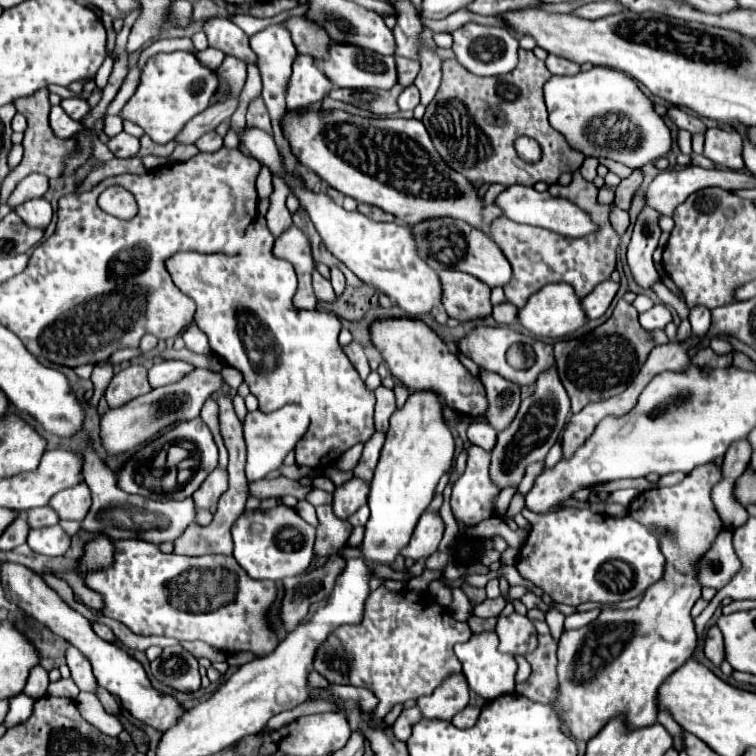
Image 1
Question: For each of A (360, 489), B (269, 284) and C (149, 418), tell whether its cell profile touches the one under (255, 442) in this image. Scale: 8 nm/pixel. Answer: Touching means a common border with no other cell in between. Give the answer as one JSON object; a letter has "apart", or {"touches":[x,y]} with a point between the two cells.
{"A":"apart","B":{"touches":[298,405]},"C":"apart"}

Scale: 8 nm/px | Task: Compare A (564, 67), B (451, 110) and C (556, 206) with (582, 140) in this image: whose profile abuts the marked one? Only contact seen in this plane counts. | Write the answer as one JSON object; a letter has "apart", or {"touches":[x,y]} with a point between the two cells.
{"A":{"touches":[566,75]},"B":{"touches":[552,125]},"C":"apart"}

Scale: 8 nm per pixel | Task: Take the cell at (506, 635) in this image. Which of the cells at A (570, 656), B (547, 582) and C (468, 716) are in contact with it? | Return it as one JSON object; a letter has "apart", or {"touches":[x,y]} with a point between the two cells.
{"A":"apart","B":"apart","C":"apart"}

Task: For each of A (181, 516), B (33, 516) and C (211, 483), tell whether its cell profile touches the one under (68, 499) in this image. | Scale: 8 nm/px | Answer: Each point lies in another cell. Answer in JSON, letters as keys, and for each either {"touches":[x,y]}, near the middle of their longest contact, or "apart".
{"A":{"touches":[91,499]},"B":{"touches":[54,511]},"C":"apart"}

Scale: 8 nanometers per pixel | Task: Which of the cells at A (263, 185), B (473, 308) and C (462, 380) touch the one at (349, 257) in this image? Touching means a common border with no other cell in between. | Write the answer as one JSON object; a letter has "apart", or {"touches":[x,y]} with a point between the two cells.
{"A":{"touches":[268,168]},"B":{"touches":[442,288]},"C":{"touches":[414,317]}}

